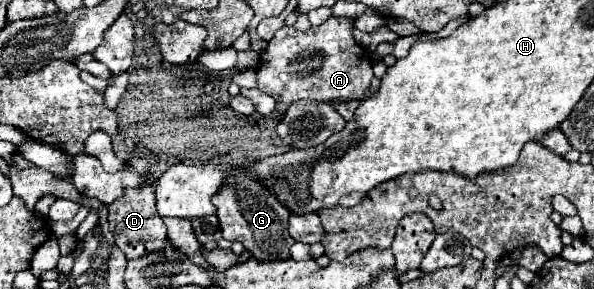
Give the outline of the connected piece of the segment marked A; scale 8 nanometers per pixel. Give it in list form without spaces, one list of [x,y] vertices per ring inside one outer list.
[[[329,17],[325,23],[311,27],[309,31],[297,31],[287,25],[281,27],[259,55],[259,89],[287,105],[299,99],[325,103],[363,99],[373,79],[373,57],[353,39],[351,29],[353,21],[347,17]]]

